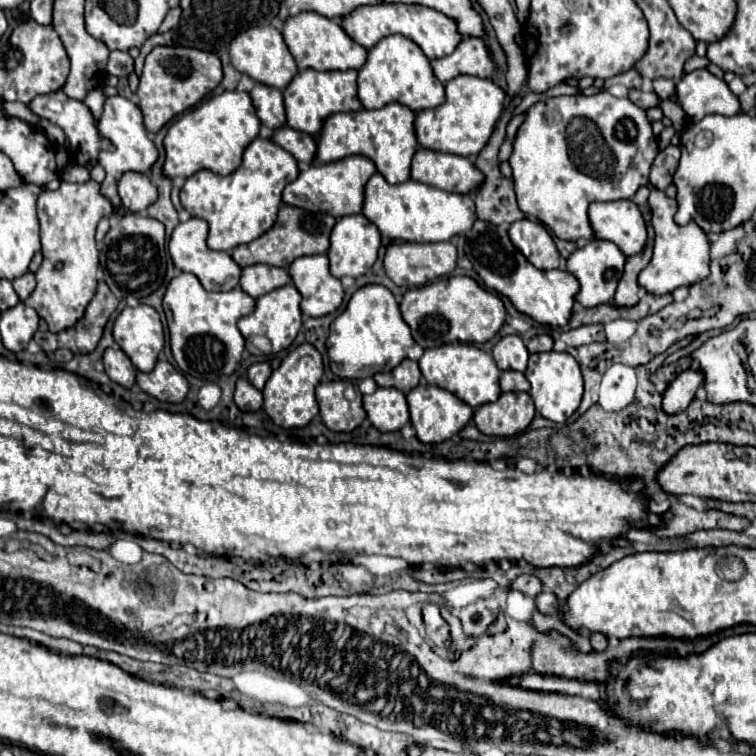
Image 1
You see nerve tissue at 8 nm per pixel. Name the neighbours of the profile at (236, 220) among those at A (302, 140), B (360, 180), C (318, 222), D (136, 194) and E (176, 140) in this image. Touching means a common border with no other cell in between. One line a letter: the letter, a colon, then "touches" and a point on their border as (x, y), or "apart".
A: touches (283, 148)
B: touches (286, 185)
C: touches (262, 233)
D: apart
E: touches (231, 172)

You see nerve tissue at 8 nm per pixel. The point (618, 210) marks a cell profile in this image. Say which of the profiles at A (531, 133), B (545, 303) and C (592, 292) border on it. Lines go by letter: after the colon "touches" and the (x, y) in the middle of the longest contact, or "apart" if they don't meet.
A: touches (600, 201)
B: apart
C: touches (614, 244)

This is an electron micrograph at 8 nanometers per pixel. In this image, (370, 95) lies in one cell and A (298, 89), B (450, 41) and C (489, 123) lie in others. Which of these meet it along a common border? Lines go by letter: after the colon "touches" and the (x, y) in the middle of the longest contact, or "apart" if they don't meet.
A: touches (357, 90)
B: touches (408, 38)
C: touches (439, 104)

